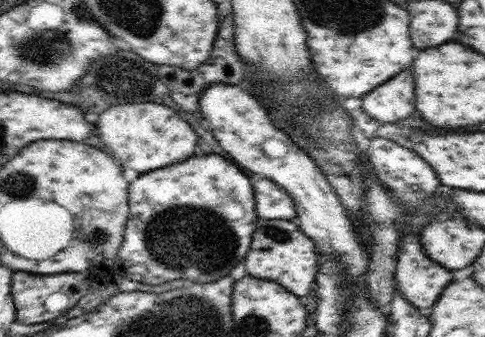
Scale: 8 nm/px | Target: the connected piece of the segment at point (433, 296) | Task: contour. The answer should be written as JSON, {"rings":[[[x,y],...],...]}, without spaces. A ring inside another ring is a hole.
{"rings":[[[408,232],[403,236],[401,247],[398,251],[394,276],[395,286],[403,294],[403,297],[425,313],[430,312],[432,306],[438,302],[442,291],[453,279],[453,274],[449,268],[438,266],[434,259],[425,254],[425,248],[420,242],[419,235],[408,234]]]}

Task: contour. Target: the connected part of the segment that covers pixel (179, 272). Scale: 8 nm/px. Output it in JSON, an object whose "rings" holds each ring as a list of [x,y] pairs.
{"rings":[[[216,154],[192,156],[186,162],[183,160],[174,166],[141,174],[128,188],[129,217],[125,236],[114,260],[114,270],[118,268],[124,278],[152,286],[178,279],[191,283],[212,282],[226,276],[238,262],[244,260],[258,229],[253,179],[242,174],[236,164]]]}

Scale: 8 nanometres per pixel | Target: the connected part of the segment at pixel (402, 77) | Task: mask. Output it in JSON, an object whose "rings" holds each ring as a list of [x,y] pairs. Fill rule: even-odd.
{"rings":[[[406,68],[390,82],[374,88],[362,97],[362,106],[372,118],[387,124],[402,120],[416,112],[414,108],[414,76]]]}

